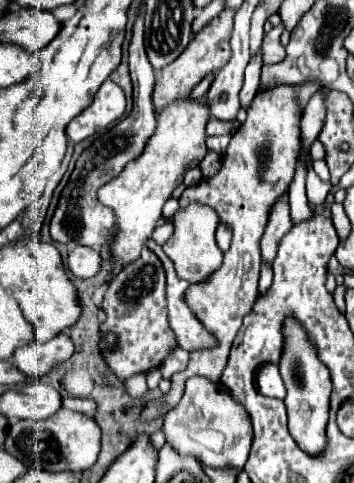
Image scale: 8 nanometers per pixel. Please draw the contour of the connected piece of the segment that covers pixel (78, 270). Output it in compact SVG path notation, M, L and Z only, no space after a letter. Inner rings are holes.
M69 246L69 270L77 278L91 278L101 270L101 256L89 246Z

